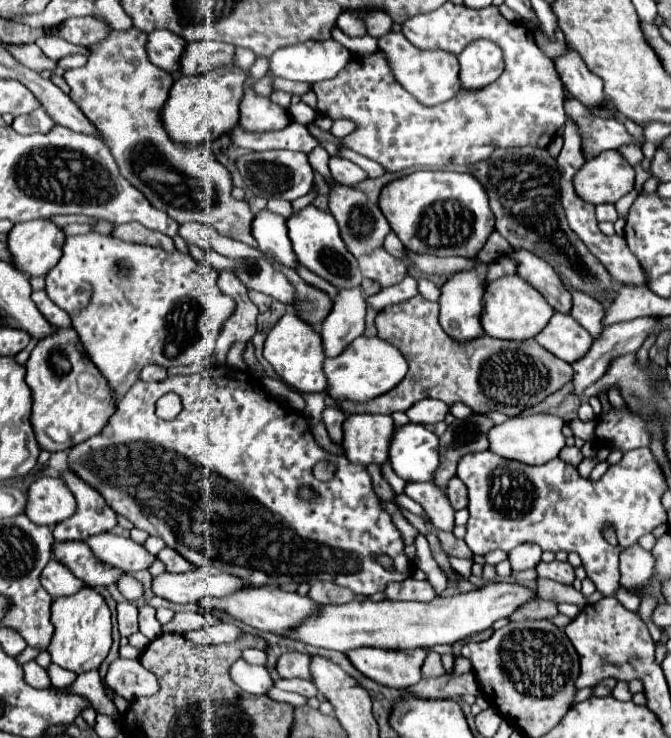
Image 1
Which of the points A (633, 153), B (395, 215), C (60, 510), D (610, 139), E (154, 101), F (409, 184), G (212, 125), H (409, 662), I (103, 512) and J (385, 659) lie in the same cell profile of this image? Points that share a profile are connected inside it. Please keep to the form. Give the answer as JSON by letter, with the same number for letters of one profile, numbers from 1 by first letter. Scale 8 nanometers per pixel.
{"A":1,"B":2,"C":3,"D":4,"E":5,"F":2,"G":6,"H":7,"I":8,"J":7}

